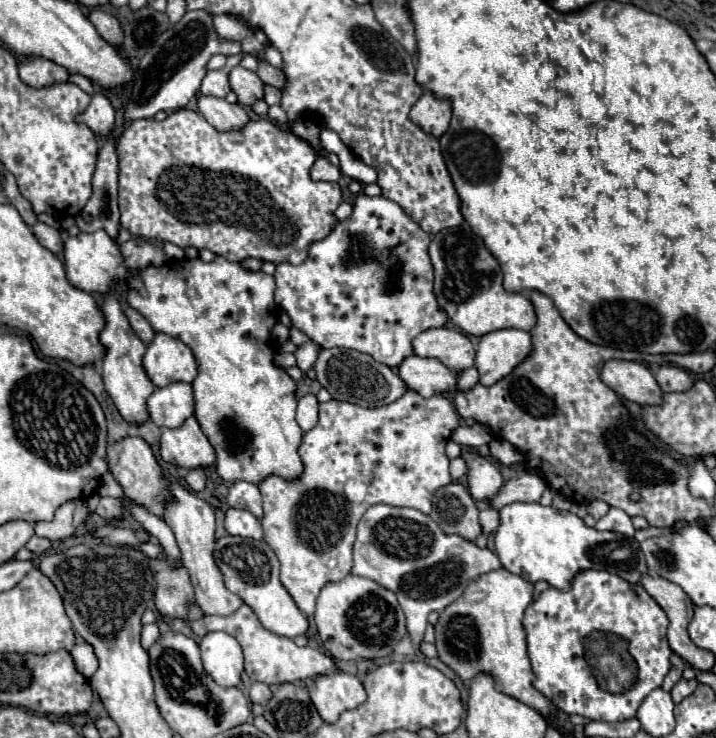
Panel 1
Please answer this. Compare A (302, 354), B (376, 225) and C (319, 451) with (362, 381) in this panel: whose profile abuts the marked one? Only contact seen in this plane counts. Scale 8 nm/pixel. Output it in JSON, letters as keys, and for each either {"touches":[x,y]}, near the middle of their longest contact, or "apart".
{"A":{"touches":[317,357]},"B":{"touches":[361,352]},"C":{"touches":[369,407]}}

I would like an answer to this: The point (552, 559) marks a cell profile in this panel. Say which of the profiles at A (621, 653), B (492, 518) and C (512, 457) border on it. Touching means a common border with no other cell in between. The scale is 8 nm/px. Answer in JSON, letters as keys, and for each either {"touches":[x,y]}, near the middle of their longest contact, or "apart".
{"A":{"touches":[594,568]},"B":{"touches":[498,522]},"C":"apart"}

